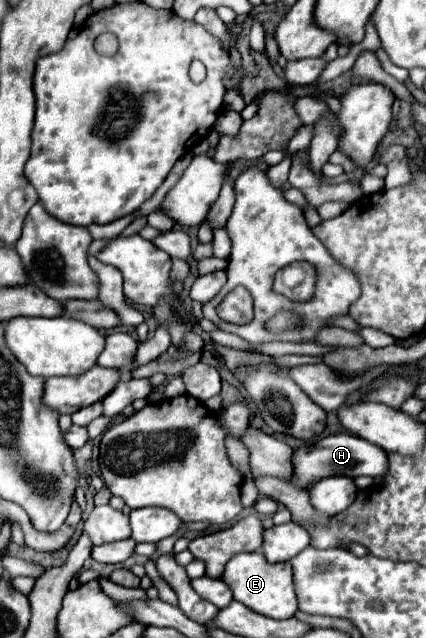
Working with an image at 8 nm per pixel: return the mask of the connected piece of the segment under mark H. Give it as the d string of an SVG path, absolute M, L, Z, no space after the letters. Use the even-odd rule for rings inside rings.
M341 432L341 434L331 434L327 438L319 438L313 444L303 444L295 448L293 458L291 458L291 468L293 468L291 482L301 488L307 488L329 476L347 476L347 478L373 476L377 478L387 472L387 452L367 440Z

